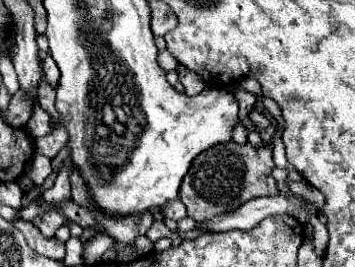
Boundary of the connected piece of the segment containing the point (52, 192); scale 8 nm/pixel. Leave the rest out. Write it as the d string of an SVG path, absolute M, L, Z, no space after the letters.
M64 160L64 170L58 174L56 182L52 188L44 190L44 198L46 200L54 200L54 202L66 202L70 200L70 180L68 180L68 170L72 168L70 160Z

